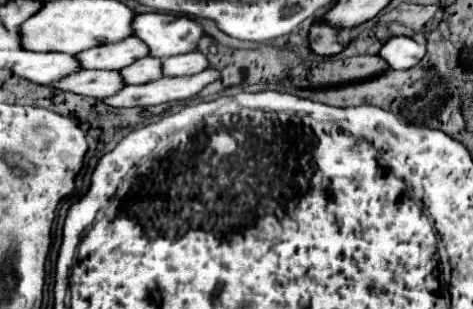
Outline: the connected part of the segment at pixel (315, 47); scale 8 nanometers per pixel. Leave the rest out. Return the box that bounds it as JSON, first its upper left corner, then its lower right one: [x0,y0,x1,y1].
[310,24,342,56]

